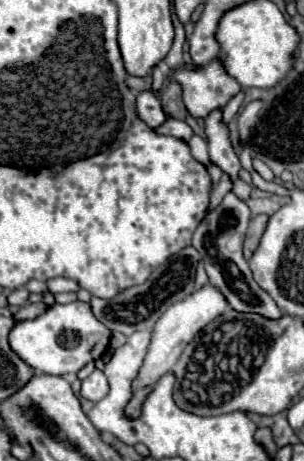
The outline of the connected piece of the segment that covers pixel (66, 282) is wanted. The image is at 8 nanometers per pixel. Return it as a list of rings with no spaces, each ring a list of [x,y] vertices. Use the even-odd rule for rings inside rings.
[[[49,278],[45,284],[47,284],[49,292],[53,292],[53,294],[77,292],[79,290],[79,284],[75,280],[69,280],[69,278]]]

